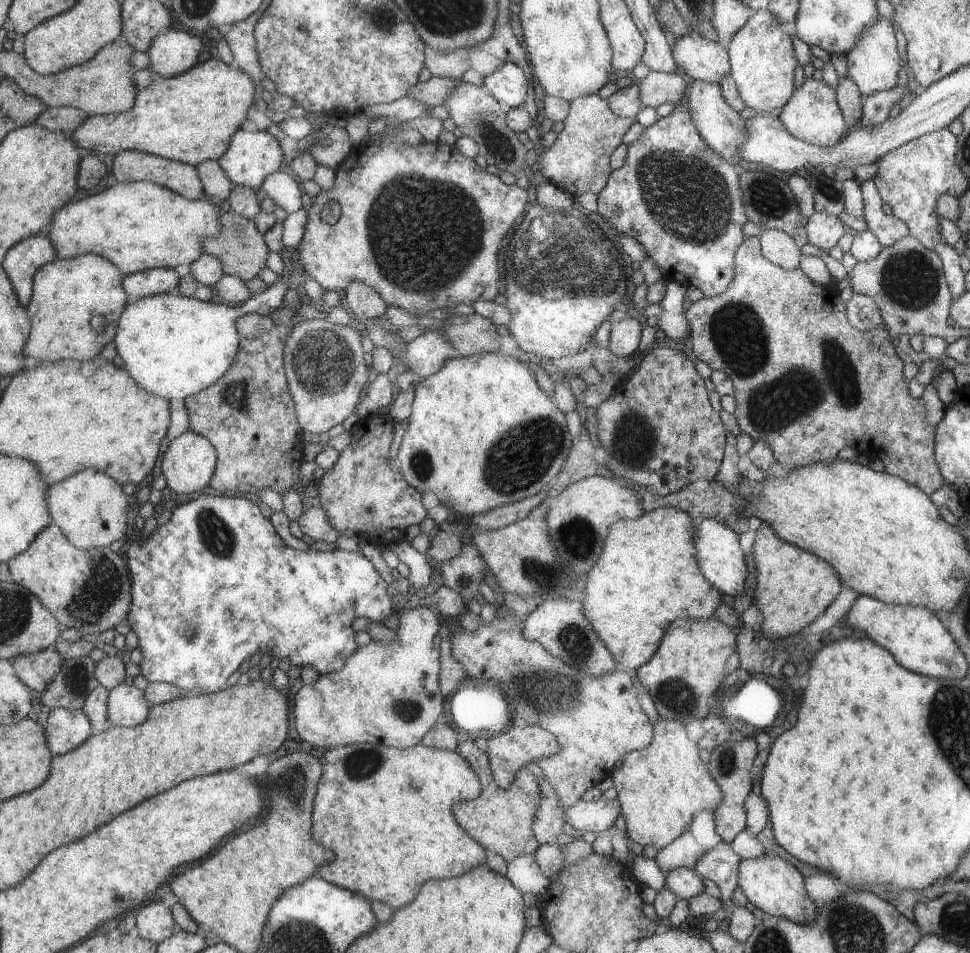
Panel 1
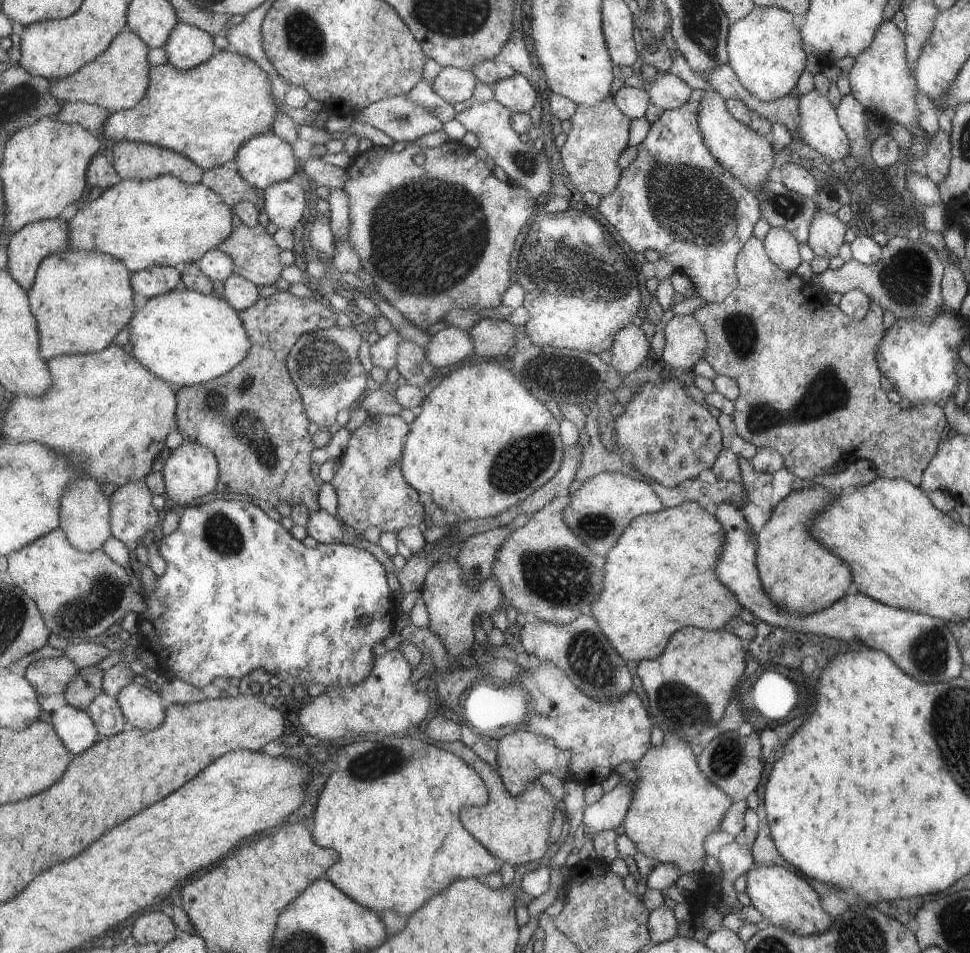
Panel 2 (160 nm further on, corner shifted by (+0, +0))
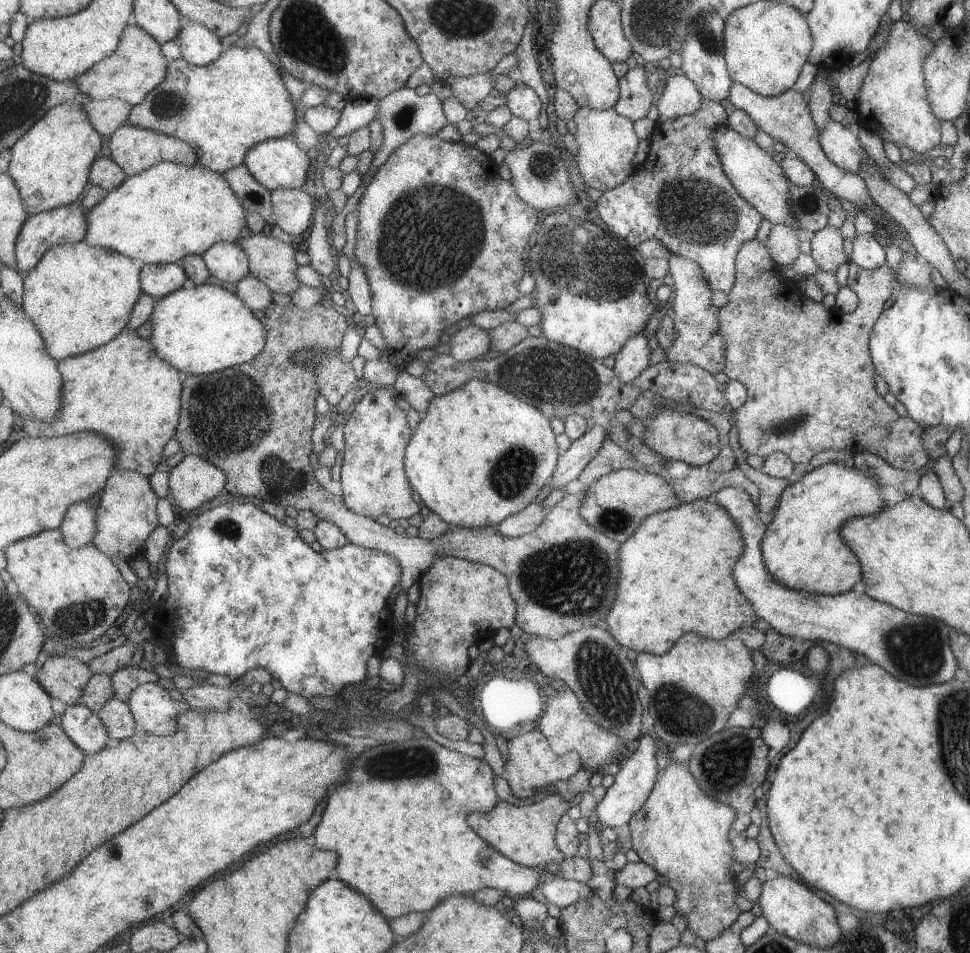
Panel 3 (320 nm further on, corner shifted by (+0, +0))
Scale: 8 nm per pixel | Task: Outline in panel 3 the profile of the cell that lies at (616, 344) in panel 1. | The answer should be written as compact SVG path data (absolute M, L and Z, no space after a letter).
M641 333L634 334L614 354L613 371L623 384L632 381L649 366L649 346Z

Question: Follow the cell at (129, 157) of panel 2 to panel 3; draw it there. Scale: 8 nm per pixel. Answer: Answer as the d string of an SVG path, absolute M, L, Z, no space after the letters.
M129 123L119 127L110 137L111 157L125 170L128 176L139 174L163 161L195 165L199 163L198 152L186 141L162 132L147 130Z

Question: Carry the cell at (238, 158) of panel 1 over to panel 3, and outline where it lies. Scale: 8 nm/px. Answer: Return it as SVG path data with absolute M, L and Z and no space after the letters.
M293 138L266 140L256 144L246 156L246 165L251 174L269 190L279 188L299 188L310 183L313 172L313 152L302 149Z

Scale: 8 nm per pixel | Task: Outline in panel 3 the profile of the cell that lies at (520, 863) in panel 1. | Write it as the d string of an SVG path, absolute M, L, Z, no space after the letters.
M550 874L543 877L537 890L543 894L548 904L555 904L560 909L593 896L591 889L585 883L560 879Z

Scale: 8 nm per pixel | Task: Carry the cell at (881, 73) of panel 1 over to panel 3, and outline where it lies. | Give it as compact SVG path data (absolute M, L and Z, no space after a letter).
M892 21L889 35L883 48L874 52L874 57L866 70L861 88L857 95L857 108L853 113L857 121L866 124L869 130L876 133L883 143L893 143L897 148L905 147L914 154L923 155L939 142L939 119L931 114L927 100L925 73L921 72L921 64L930 55L933 44L925 35L920 35L909 21Z

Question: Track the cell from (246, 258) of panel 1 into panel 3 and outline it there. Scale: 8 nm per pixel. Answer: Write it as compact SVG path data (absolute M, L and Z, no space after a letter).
M256 233L246 239L237 240L250 258L250 274L259 278L273 292L293 294L303 285L297 271L297 248L291 243L272 235Z

